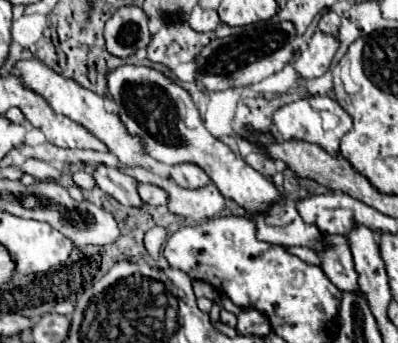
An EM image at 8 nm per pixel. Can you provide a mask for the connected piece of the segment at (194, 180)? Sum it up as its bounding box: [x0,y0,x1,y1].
[170,163,210,189]

